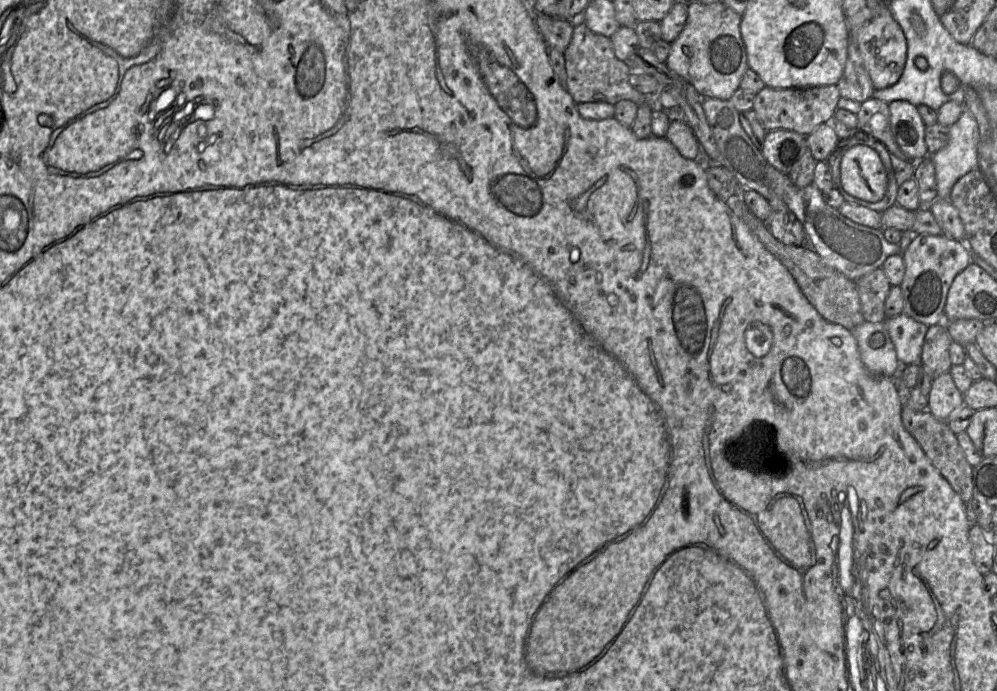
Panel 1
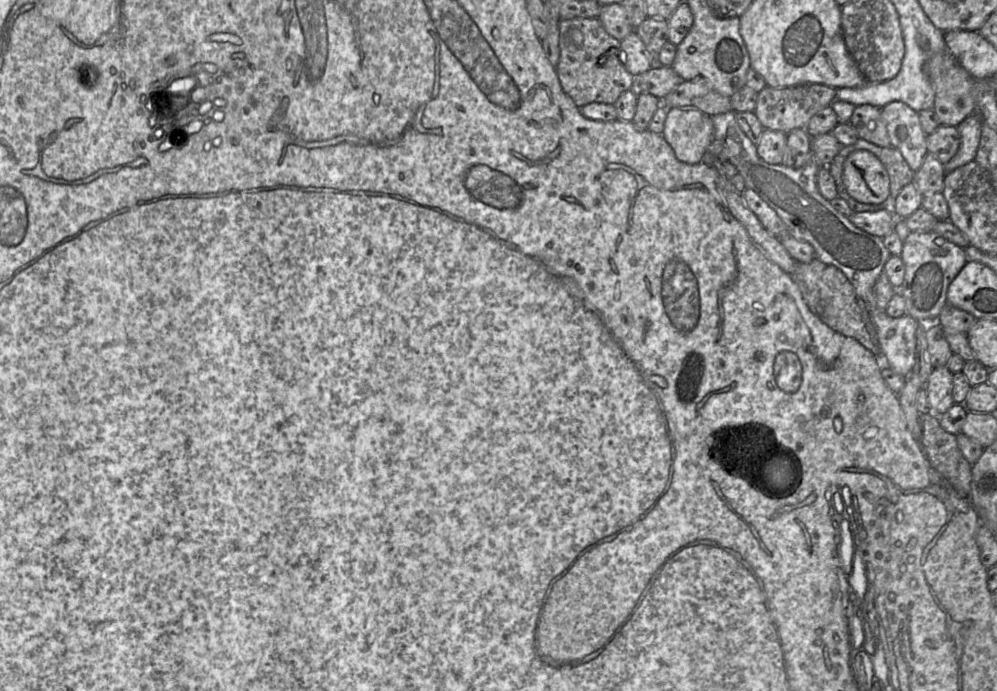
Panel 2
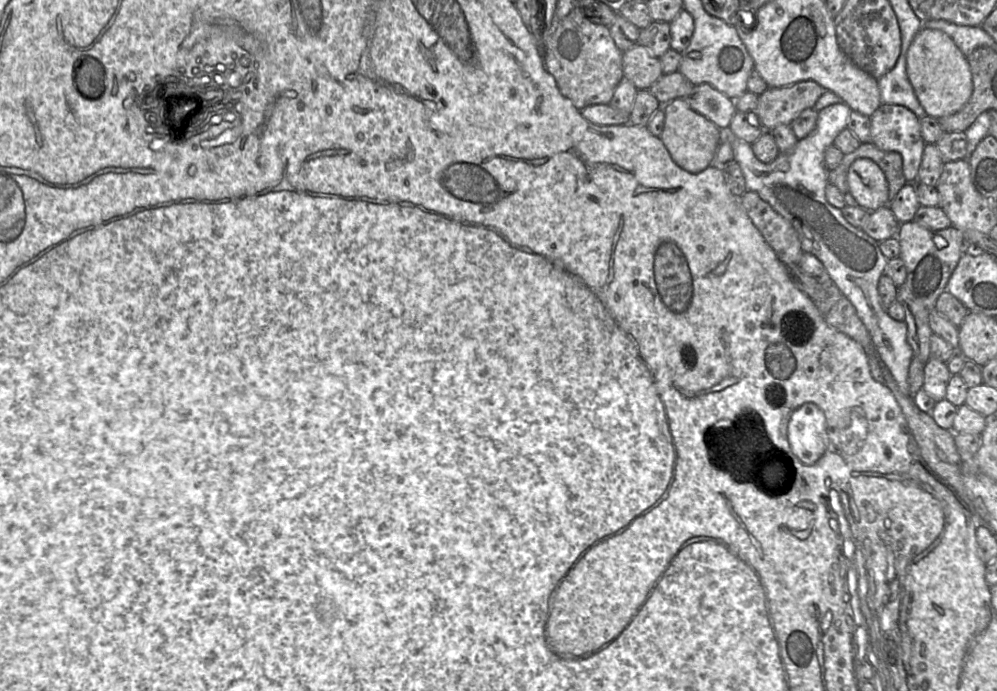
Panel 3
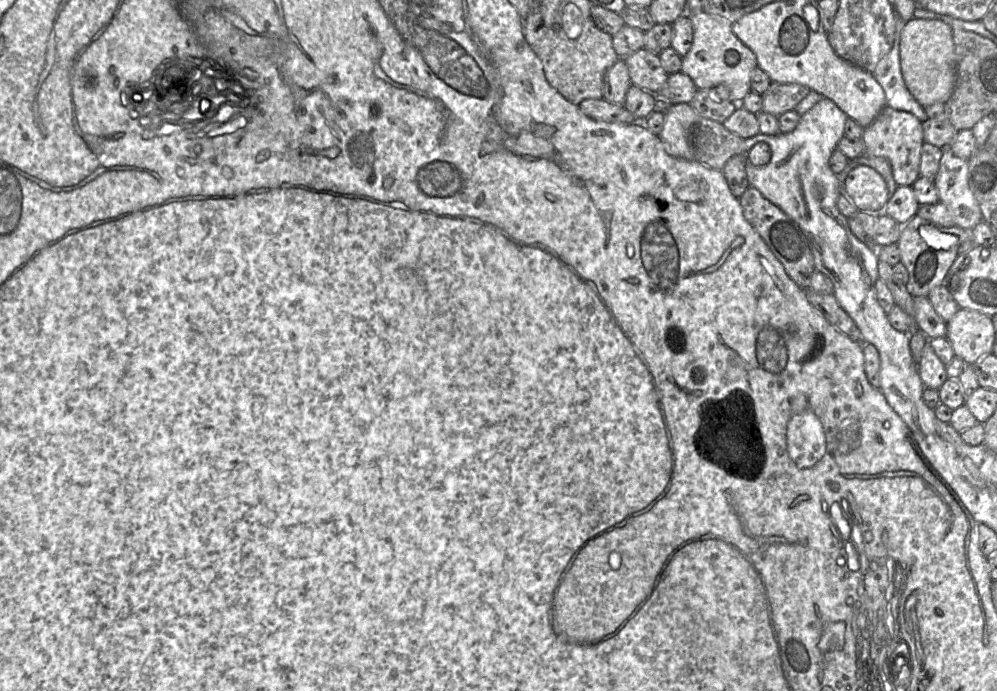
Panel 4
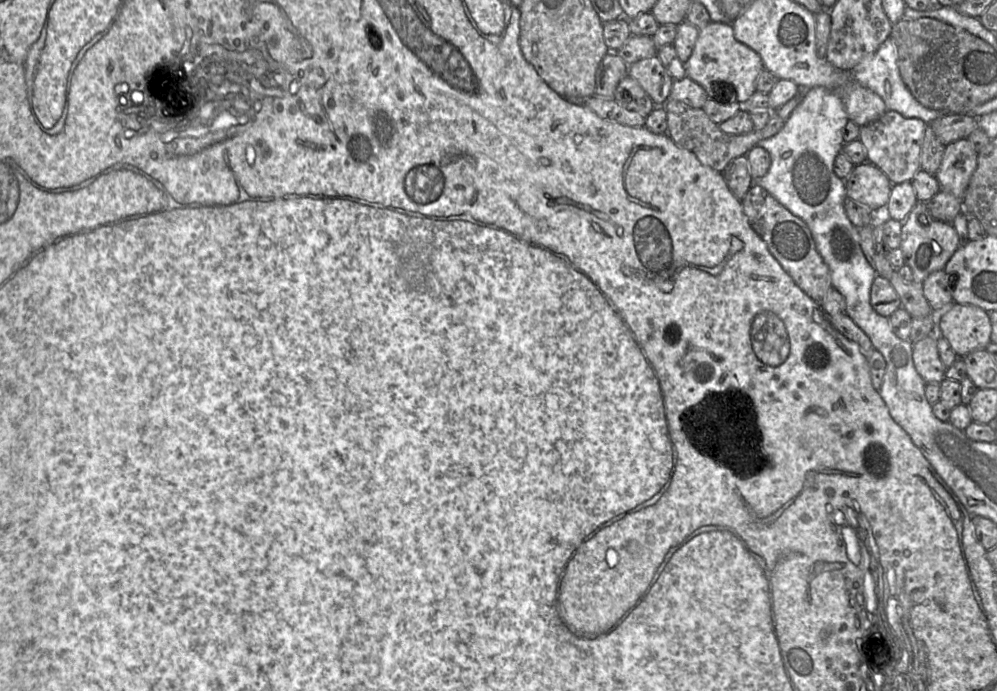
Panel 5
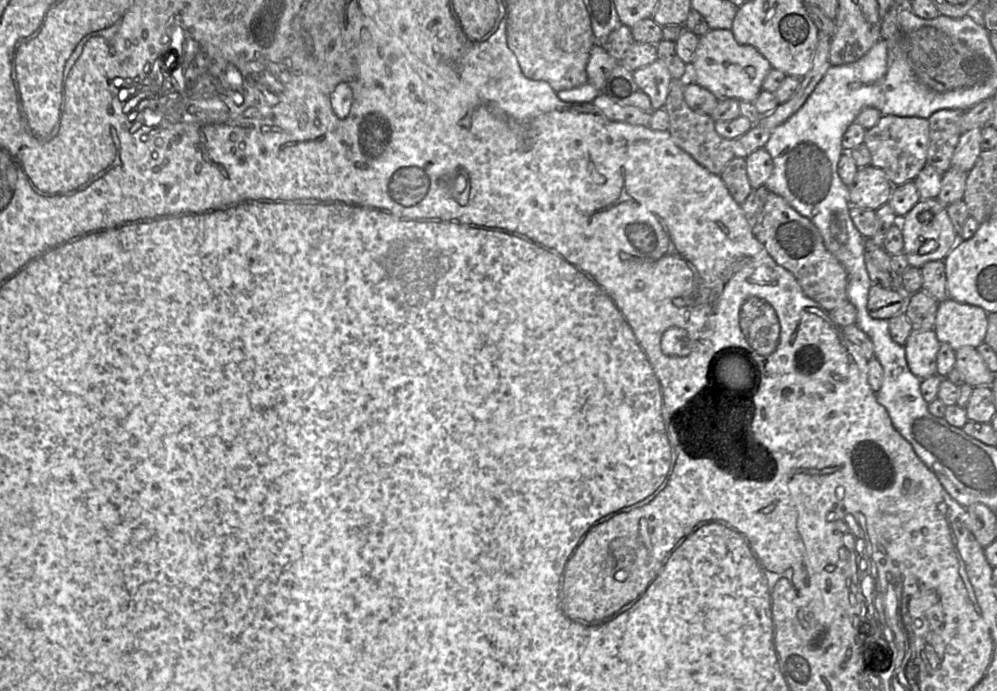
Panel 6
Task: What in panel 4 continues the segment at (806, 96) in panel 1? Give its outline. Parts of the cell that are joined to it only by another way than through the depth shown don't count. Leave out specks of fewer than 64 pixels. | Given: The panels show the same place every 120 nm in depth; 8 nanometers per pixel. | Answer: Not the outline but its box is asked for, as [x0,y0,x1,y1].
[762,83,811,117]

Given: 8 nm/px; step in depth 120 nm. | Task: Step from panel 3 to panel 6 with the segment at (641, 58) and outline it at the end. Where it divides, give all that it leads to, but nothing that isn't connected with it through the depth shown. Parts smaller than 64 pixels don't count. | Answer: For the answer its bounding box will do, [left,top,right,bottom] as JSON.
[632,59,672,110]

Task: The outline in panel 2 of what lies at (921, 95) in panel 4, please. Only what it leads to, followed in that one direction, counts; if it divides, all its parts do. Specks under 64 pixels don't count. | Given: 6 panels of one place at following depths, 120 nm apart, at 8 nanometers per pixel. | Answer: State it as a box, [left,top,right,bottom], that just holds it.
[925,52,976,127]

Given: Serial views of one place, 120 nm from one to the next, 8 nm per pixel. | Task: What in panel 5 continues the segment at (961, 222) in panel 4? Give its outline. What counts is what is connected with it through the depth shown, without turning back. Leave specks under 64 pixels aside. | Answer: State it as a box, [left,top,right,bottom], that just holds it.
[936,138,978,200]

